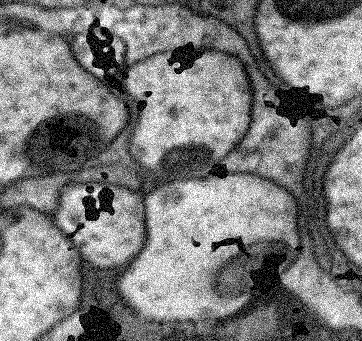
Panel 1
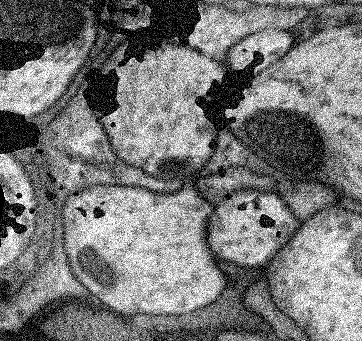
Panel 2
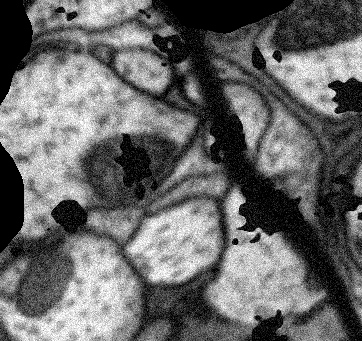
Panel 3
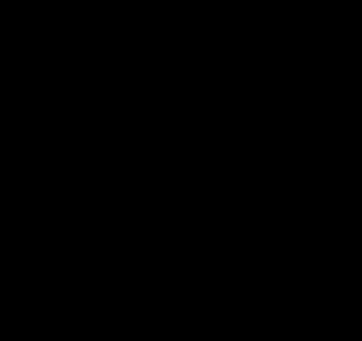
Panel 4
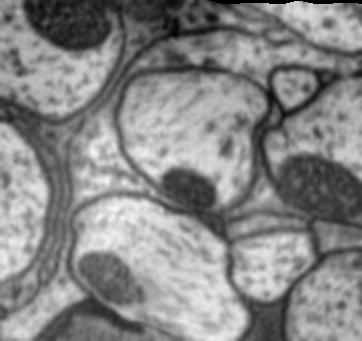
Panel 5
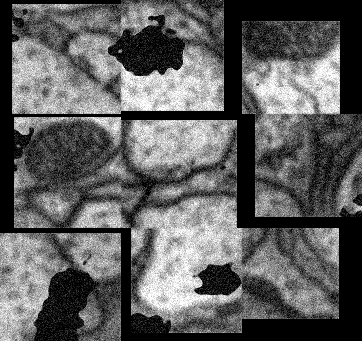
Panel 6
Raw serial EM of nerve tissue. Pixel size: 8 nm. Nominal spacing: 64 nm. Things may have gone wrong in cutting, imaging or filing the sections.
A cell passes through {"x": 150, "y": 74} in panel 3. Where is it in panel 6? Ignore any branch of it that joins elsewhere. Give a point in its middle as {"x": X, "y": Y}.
{"x": 106, "y": 60}

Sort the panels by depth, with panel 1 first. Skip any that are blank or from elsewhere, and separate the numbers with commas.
1, 5, 3, 2, 6

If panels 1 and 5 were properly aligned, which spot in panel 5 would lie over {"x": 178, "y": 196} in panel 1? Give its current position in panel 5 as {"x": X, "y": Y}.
{"x": 197, "y": 234}

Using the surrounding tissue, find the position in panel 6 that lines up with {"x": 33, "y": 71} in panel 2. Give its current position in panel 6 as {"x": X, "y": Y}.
{"x": 285, "y": 86}

